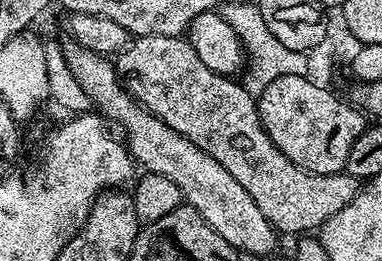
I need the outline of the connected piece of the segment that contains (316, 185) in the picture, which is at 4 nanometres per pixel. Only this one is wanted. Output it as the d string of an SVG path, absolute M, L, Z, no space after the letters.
M159 35L131 38L116 56L116 70L123 87L141 106L160 117L164 125L176 129L176 133L188 137L192 145L204 149L208 157L216 157L248 189L260 213L283 236L317 232L328 217L336 217L358 195L359 180L348 174L317 175L288 161L262 127L255 96L231 76L212 73L200 61L196 49L192 49L189 38Z

